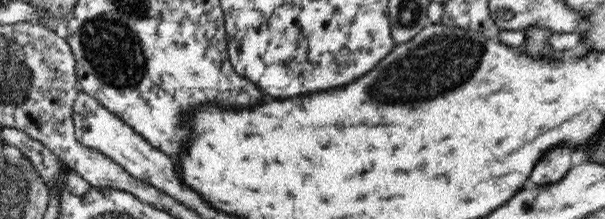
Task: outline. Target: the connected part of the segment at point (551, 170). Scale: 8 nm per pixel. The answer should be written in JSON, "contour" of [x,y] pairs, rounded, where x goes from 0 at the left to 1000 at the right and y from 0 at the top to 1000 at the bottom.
{"contour":[[[919,667],[909,676],[909,694],[902,694],[896,712],[896,731],[886,749],[886,767],[879,776],[876,831],[883,845],[906,845],[924,831],[936,785],[945,758],[945,676],[936,667]]]}

